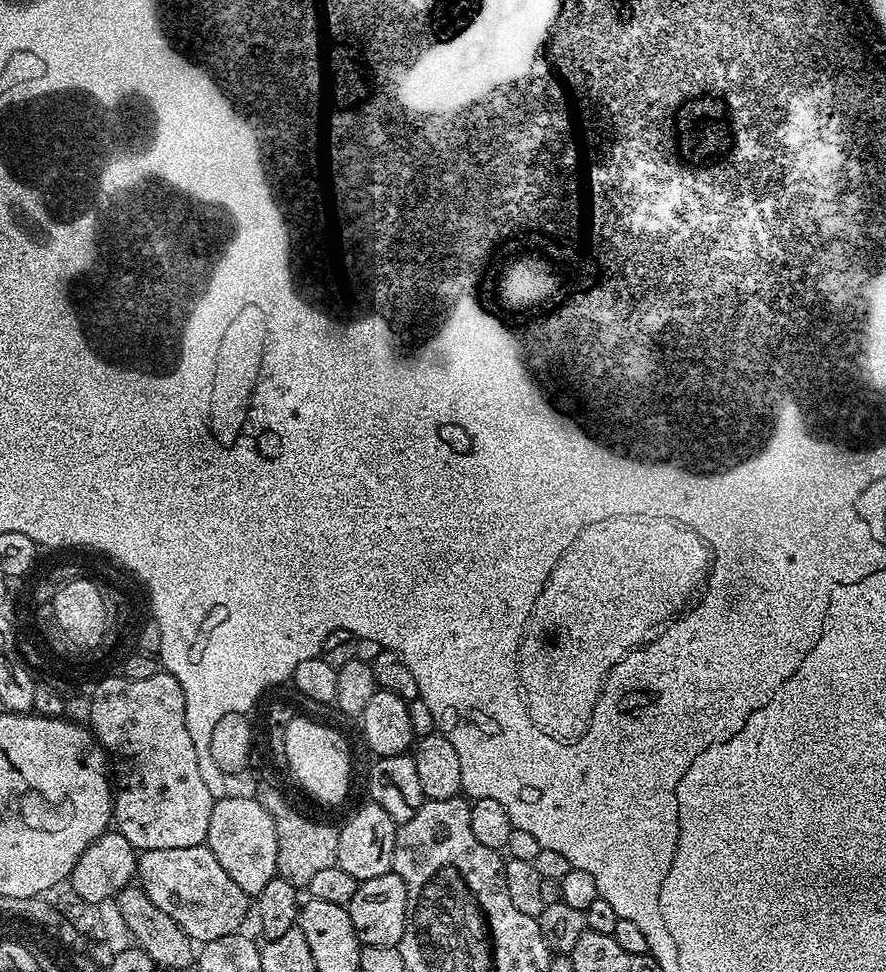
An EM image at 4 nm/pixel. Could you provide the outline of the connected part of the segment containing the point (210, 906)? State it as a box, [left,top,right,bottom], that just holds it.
[135,844,250,942]

